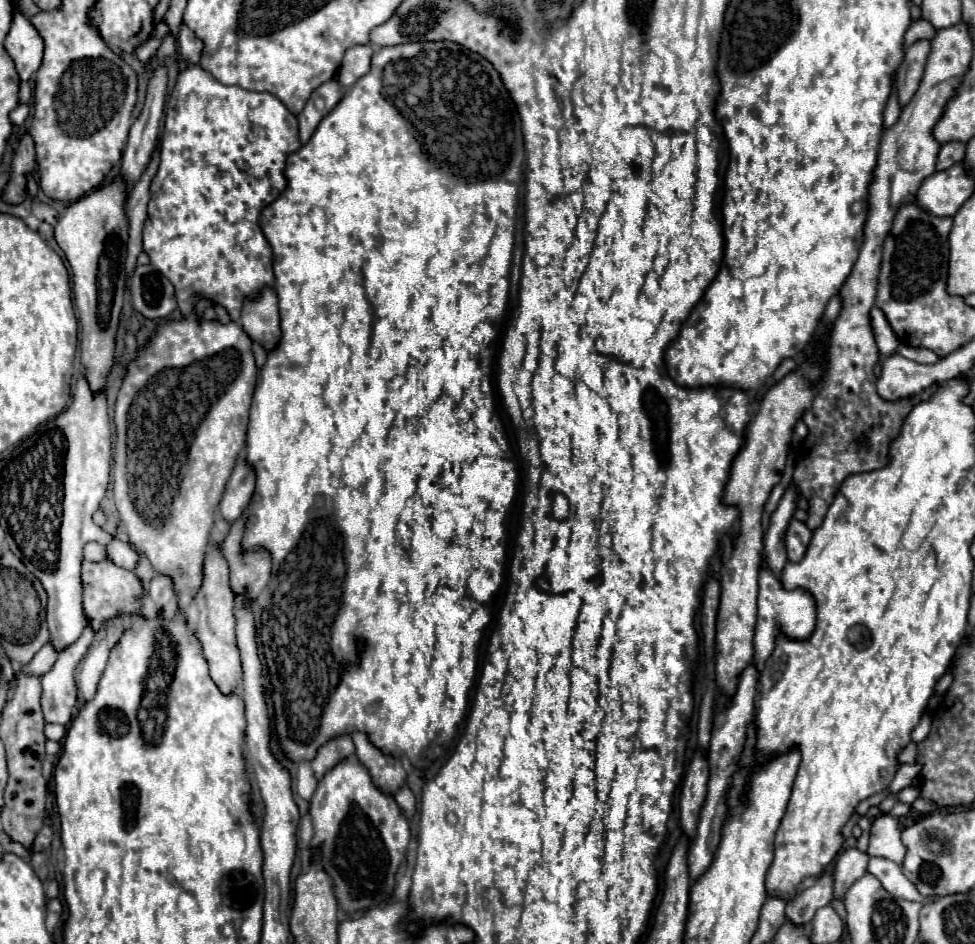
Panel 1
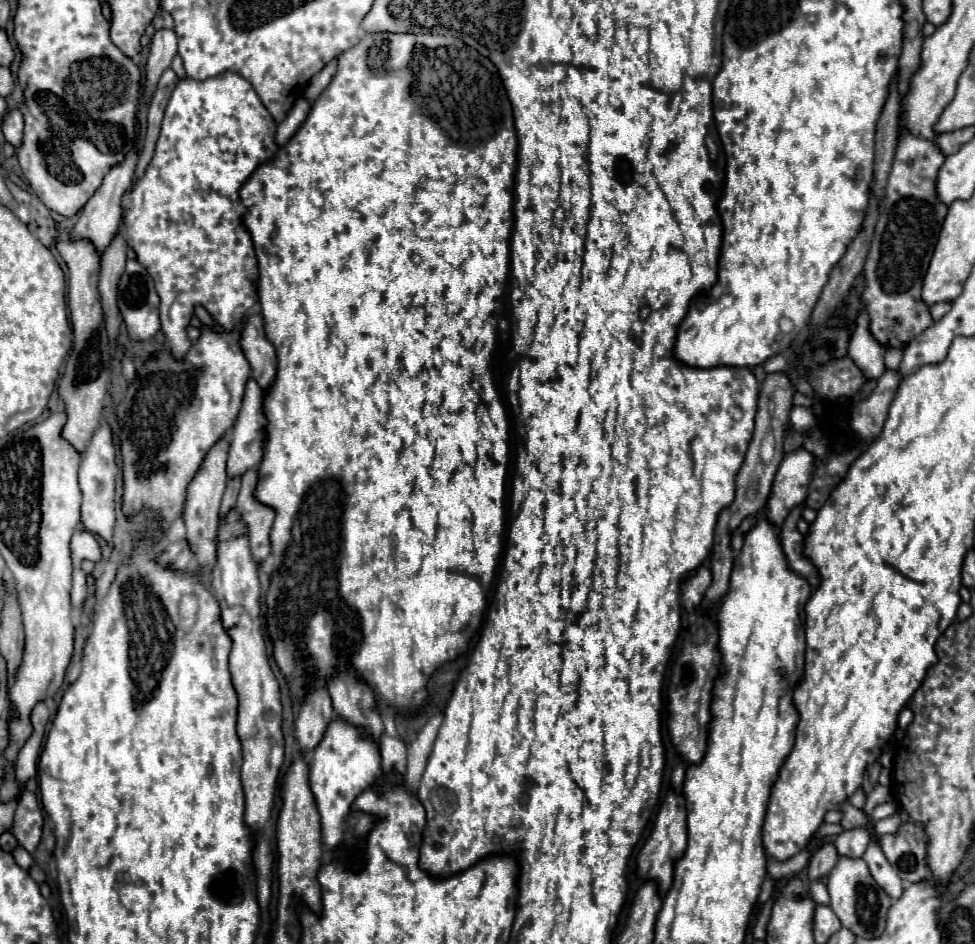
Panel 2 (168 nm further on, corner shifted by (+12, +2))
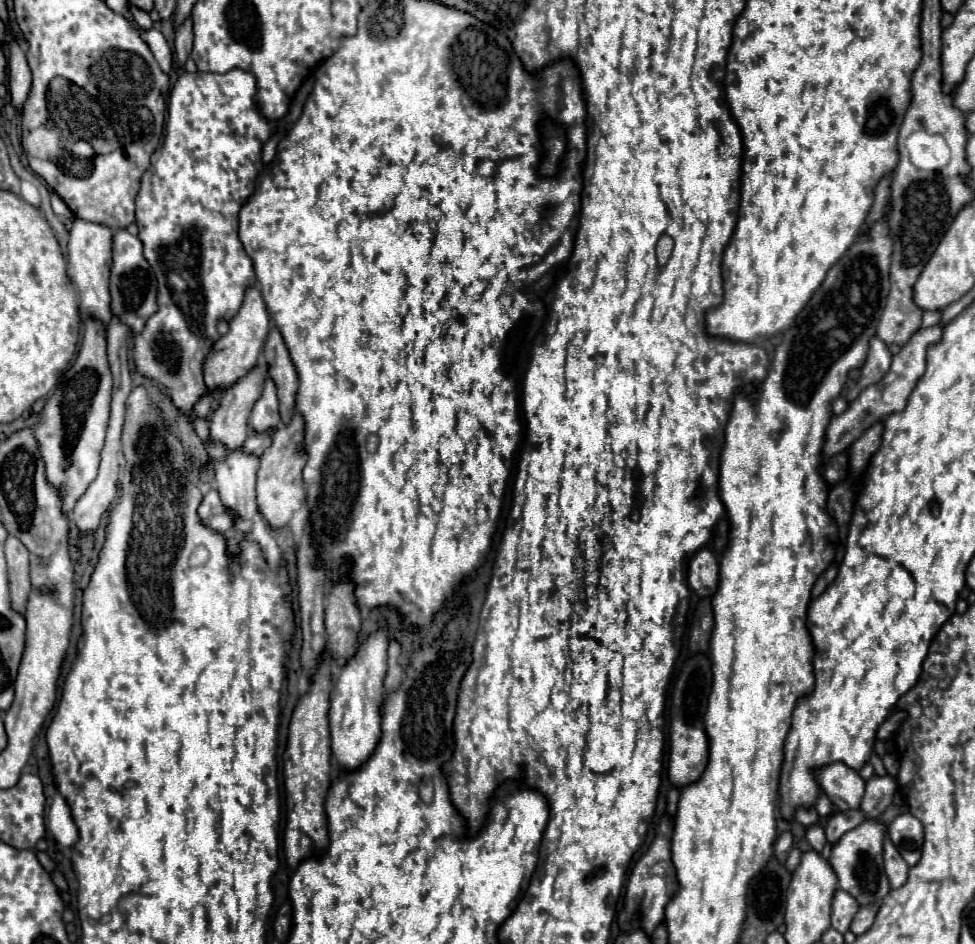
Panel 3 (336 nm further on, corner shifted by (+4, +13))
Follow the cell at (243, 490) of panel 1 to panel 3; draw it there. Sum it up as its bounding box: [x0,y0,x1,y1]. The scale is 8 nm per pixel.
[250,379,280,435]

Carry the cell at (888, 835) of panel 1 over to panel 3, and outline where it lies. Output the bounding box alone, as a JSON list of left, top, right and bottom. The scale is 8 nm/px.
[818,763,864,811]

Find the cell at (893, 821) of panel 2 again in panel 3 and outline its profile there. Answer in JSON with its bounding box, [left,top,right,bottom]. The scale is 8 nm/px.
[884,837,908,889]

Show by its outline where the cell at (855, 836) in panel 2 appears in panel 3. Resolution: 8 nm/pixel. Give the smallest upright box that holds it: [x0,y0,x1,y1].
[860,777,896,819]

